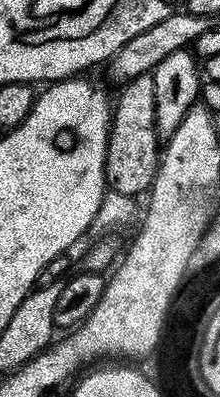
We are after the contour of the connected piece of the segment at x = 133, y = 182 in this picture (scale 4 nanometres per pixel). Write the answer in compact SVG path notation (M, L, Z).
M145 73L125 82L121 89L122 94L112 105L104 181L113 192L137 198L138 193L145 194L149 190L158 173L160 138L156 127L156 87L152 87L152 73Z

